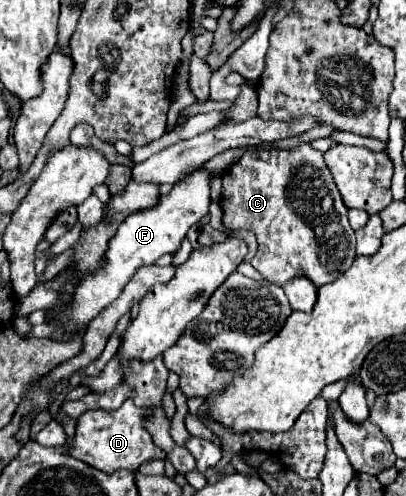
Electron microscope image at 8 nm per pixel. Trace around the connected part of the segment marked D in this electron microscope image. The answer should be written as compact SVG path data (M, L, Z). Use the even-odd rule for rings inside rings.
M127 399L117 411L87 411L77 419L75 437L71 439L69 455L99 469L105 473L113 473L117 469L133 469L151 459L165 459L165 453L153 445L151 435L143 429L141 417L147 415L147 409L139 409Z

